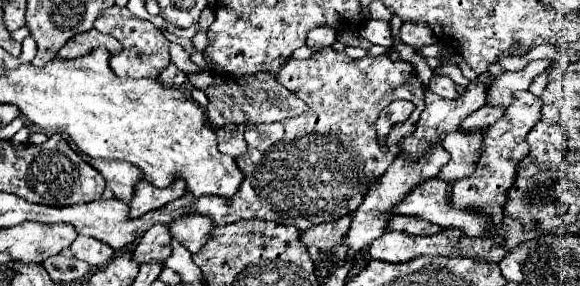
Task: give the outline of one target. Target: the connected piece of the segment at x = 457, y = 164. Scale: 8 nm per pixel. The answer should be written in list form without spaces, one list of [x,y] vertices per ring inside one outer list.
[[[461,130],[447,134],[447,138],[441,144],[449,152],[451,160],[441,168],[437,178],[443,182],[457,182],[469,176],[475,170],[477,158],[481,154],[481,140],[483,134],[469,136],[469,134],[461,134]]]

